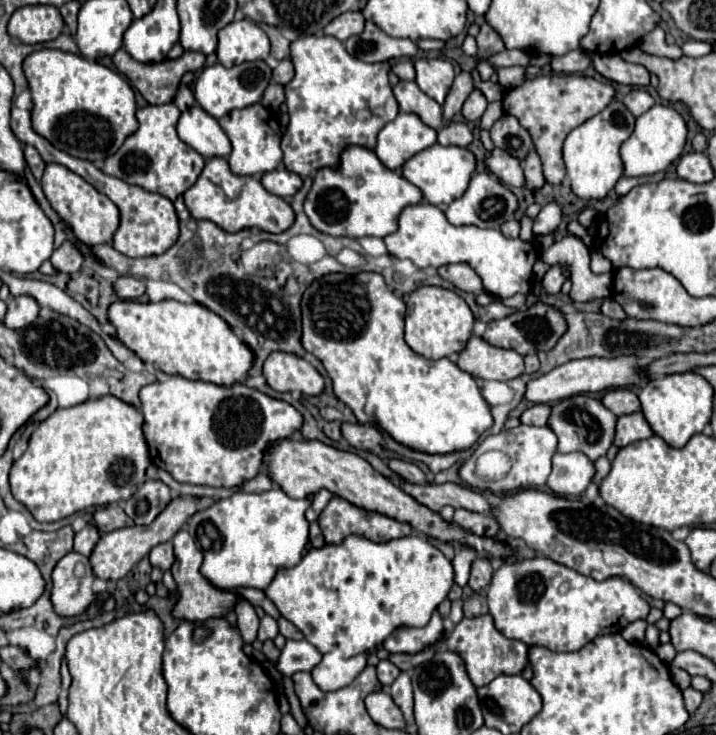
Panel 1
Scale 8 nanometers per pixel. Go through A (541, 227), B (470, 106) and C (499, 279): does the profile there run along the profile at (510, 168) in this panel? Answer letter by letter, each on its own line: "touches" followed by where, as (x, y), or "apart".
A: apart
B: apart
C: apart

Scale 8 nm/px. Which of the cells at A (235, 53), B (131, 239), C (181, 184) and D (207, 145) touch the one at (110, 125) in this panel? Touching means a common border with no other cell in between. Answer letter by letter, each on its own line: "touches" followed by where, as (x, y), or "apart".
A: apart
B: touches (57, 147)
C: touches (124, 139)
D: apart

